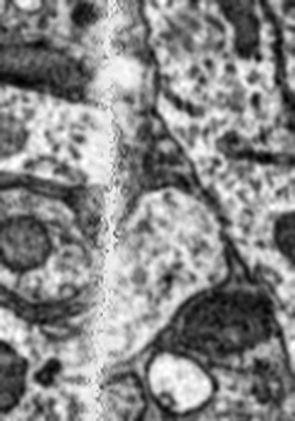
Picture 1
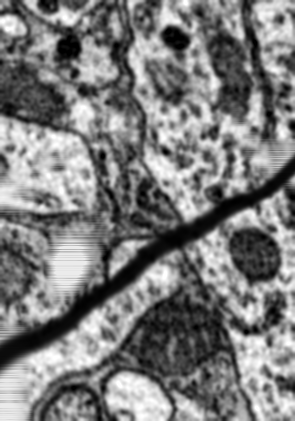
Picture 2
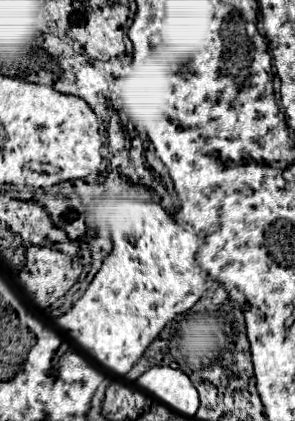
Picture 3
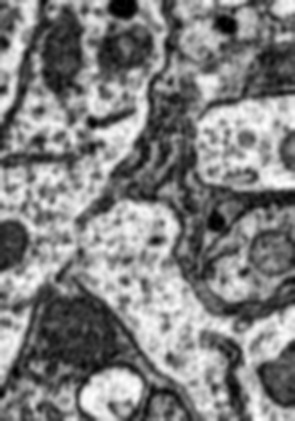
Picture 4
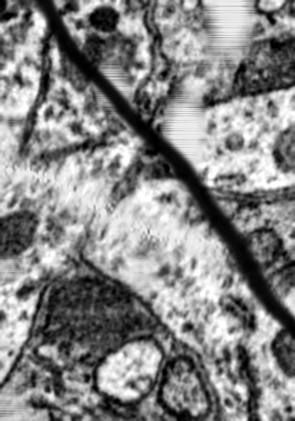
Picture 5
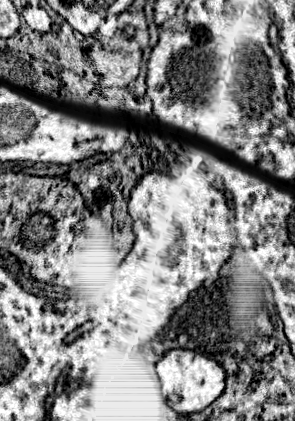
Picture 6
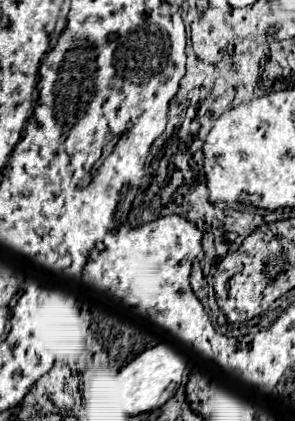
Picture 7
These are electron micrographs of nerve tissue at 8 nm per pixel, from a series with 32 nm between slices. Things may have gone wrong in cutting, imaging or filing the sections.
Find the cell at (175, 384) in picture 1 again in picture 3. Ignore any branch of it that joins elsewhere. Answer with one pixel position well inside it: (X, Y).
(161, 385)

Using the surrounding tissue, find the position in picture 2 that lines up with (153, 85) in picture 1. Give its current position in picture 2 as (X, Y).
(140, 136)

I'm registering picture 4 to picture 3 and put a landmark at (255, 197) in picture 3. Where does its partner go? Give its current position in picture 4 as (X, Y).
(35, 198)

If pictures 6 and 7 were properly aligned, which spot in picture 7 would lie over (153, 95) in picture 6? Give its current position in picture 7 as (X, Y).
(176, 75)

